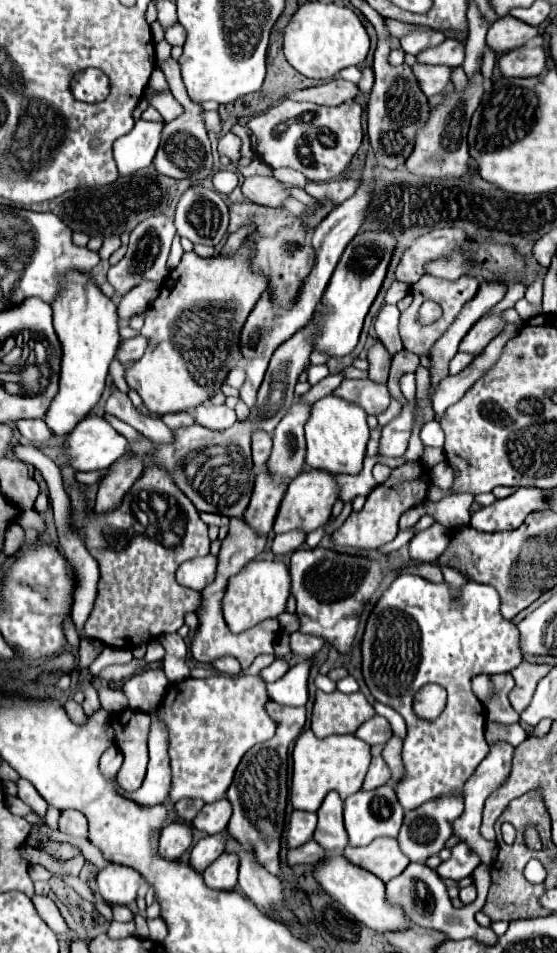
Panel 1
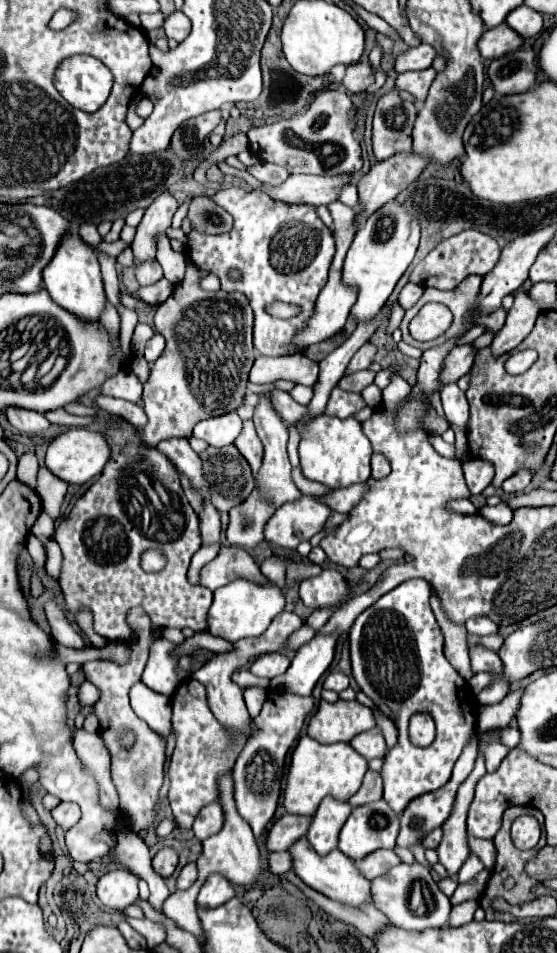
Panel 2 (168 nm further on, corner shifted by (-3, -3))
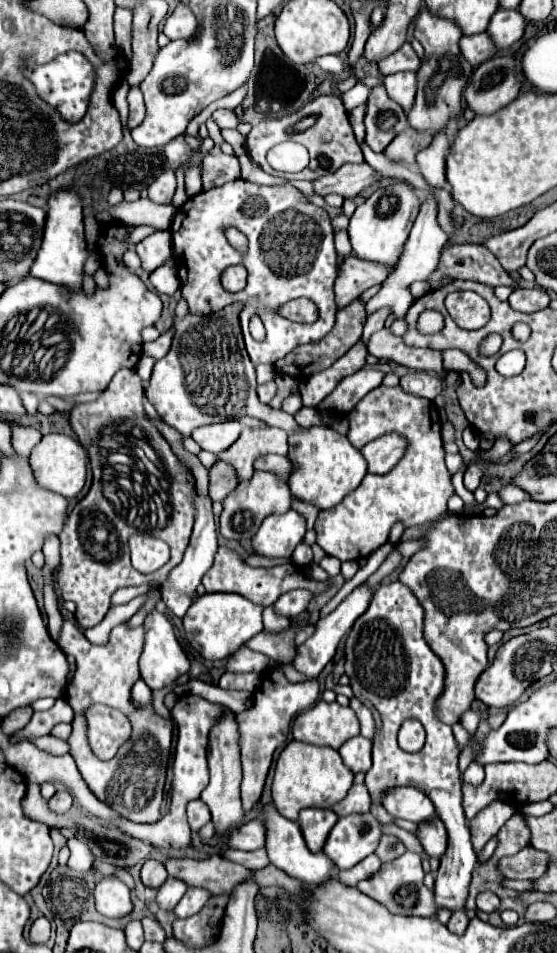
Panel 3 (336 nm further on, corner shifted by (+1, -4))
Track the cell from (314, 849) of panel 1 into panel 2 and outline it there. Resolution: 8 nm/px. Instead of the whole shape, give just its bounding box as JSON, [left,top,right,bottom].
[270,853,292,875]

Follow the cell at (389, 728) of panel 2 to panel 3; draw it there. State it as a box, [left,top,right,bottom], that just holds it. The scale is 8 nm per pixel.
[350,698,374,738]

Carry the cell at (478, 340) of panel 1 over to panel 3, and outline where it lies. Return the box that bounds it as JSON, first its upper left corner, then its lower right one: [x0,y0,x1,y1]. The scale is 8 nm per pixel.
[400,372,442,400]

